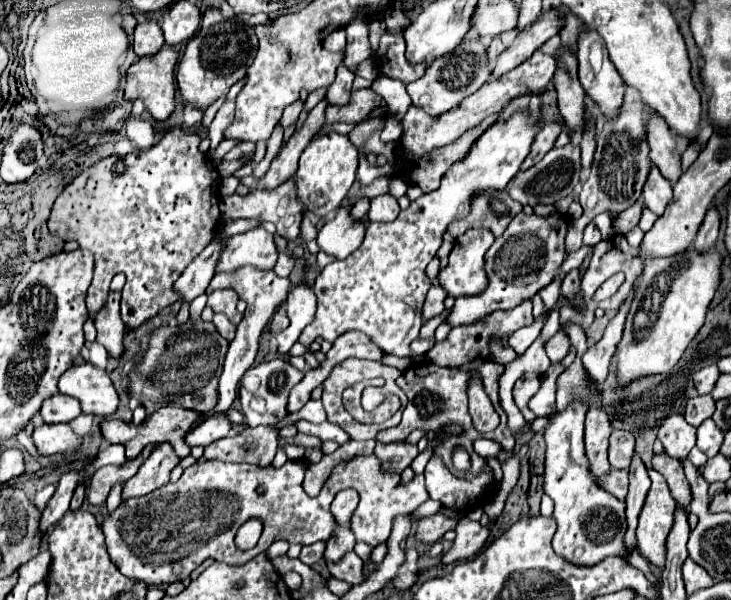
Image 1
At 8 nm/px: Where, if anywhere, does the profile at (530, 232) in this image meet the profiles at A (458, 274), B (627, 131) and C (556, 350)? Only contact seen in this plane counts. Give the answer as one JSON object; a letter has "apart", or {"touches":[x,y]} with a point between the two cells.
{"A":{"touches":[486,274]},"B":{"touches":[564,238]},"C":"apart"}

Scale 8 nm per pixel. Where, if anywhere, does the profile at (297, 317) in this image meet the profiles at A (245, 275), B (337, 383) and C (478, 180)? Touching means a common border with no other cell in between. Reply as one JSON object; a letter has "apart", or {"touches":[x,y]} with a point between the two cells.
{"A":{"touches":[287,294]},"B":"apart","C":{"touches":[314,313]}}

